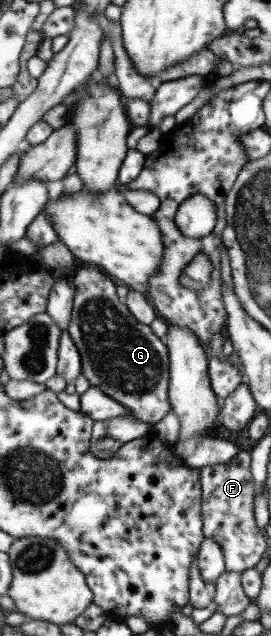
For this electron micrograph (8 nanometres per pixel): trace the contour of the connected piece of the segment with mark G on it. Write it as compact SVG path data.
M91 265L82 268L72 277L72 280L75 285L74 304L72 320L66 330L81 354L83 375L87 377L93 388L99 388L125 408L131 409L131 414L137 420L149 423L151 426L157 424L171 409L168 399L170 359L165 342L153 333L150 325L137 321L125 302L119 300L117 296L118 282L101 269Z

